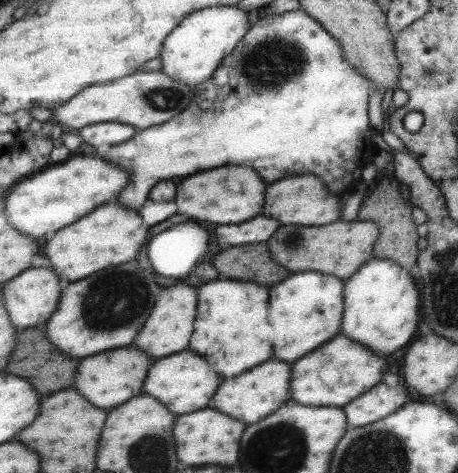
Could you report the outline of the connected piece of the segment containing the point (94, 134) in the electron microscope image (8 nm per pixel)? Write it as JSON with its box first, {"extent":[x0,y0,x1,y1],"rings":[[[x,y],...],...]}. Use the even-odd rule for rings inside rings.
{"extent":[80,123,136,147],"rings":[[[97,123],[87,125],[80,130],[82,142],[90,143],[94,147],[110,143],[112,146],[120,145],[136,135],[136,129],[130,125],[118,125],[118,123]]]}

